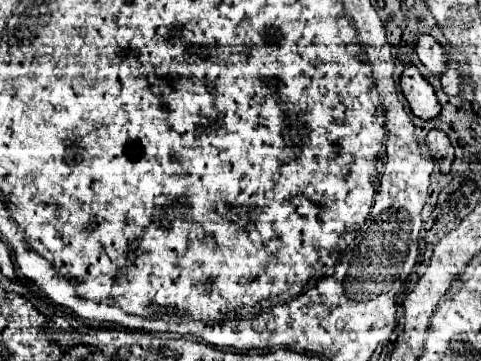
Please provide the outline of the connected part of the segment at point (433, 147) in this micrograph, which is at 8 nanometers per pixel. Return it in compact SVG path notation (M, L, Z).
M430 130L428 134L428 148L430 148L430 154L438 160L438 166L444 174L450 172L450 166L454 162L454 146L450 144L448 136L442 132L442 130Z

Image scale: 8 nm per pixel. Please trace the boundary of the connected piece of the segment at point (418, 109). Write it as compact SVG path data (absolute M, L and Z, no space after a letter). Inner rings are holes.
M408 66L400 78L402 92L412 108L412 114L422 120L434 120L442 106L436 98L436 92L432 84L418 72L416 66Z

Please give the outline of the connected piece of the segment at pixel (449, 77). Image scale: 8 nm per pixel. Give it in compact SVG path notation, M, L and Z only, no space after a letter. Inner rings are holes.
M458 68L446 70L446 74L442 74L442 78L440 78L444 92L448 96L458 96L462 92L462 78L464 78L464 74Z

